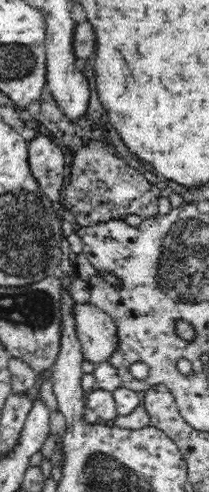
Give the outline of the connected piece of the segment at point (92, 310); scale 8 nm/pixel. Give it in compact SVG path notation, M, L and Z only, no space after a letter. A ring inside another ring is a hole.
M89 301L76 303L72 307L72 316L84 359L95 365L108 361L120 343L115 321Z

